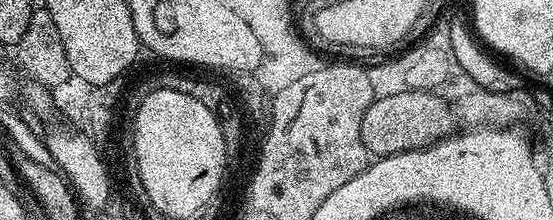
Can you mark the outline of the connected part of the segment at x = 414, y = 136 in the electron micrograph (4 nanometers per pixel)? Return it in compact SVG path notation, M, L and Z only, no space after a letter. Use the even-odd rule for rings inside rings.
M412 89L378 96L369 109L365 109L365 117L361 117L361 141L368 156L404 155L406 151L434 147L440 139L448 138L456 130L457 123L448 100L443 100L441 95L430 89Z

